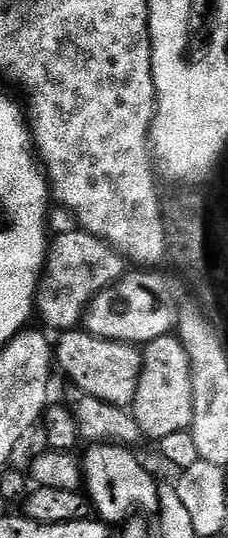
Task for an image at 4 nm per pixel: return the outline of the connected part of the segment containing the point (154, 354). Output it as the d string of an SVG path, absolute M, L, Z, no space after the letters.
M177 335L156 338L145 345L132 411L147 441L150 439L151 442L157 442L168 438L168 434L189 429L192 422L192 370L186 347Z

